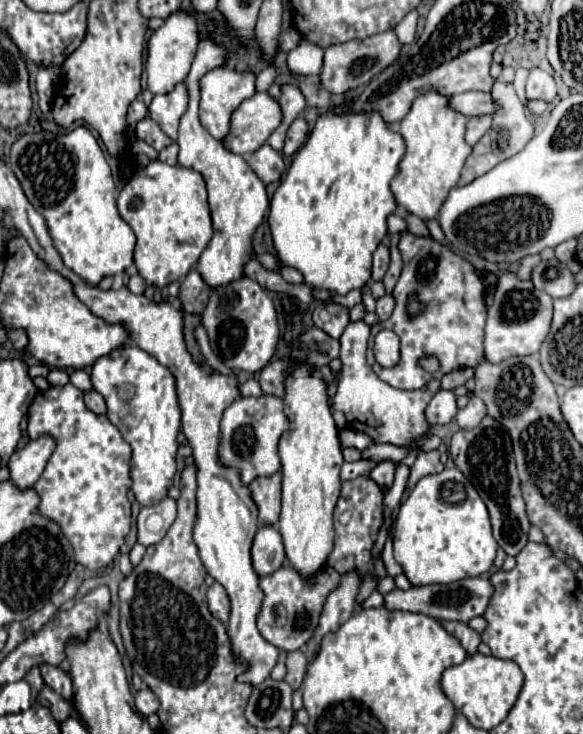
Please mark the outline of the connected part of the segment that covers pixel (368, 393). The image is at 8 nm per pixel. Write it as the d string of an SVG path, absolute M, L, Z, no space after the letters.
M350 321L344 329L340 343L340 361L342 361L342 379L338 383L338 391L334 397L334 411L342 411L346 415L346 425L350 429L368 433L376 443L392 443L392 445L410 445L416 437L424 435L430 425L424 421L424 409L434 393L440 389L440 381L430 381L424 389L406 391L396 389L376 377L372 367L366 363L366 345L368 345L370 327L364 321Z

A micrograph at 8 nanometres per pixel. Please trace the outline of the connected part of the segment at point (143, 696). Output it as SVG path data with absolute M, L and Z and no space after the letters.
M144 687L144 689L136 691L134 699L136 699L136 709L138 709L144 717L148 717L150 713L156 713L156 711L158 711L158 707L160 707L158 697L156 697L148 687Z

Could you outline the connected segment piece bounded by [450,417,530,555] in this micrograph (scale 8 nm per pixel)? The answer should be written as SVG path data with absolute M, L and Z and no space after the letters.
M484 417L478 427L470 431L458 431L452 441L450 441L450 457L454 465L472 481L476 487L478 495L488 507L490 519L492 519L492 529L494 529L494 539L498 545L508 553L516 555L520 549L526 545L528 537L528 517L526 517L526 505L520 493L520 479L516 473L516 463L512 457L510 449L510 437L508 431L492 421L492 417Z

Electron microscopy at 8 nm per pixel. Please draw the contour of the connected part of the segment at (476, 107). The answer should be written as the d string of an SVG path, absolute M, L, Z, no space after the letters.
M466 91L448 97L450 109L462 113L464 117L474 117L480 113L492 113L492 99L490 93L484 91Z

